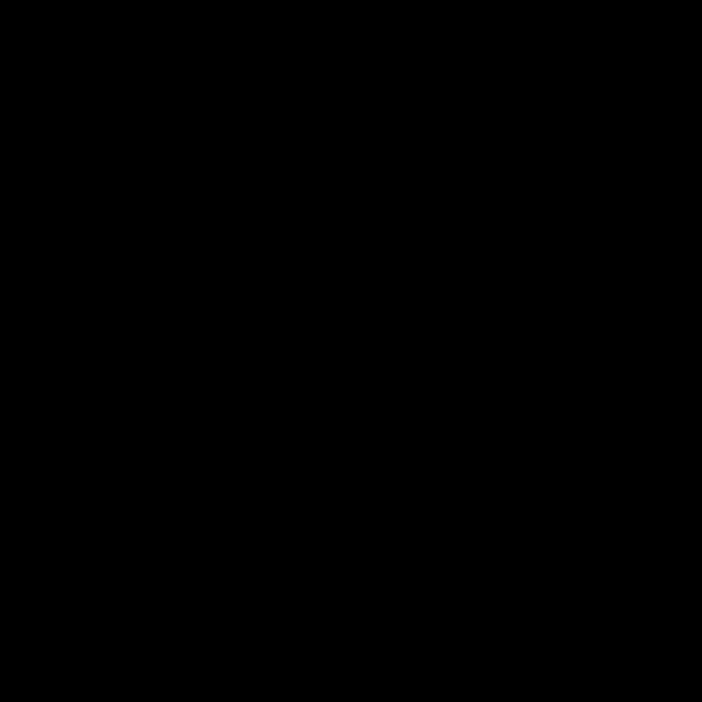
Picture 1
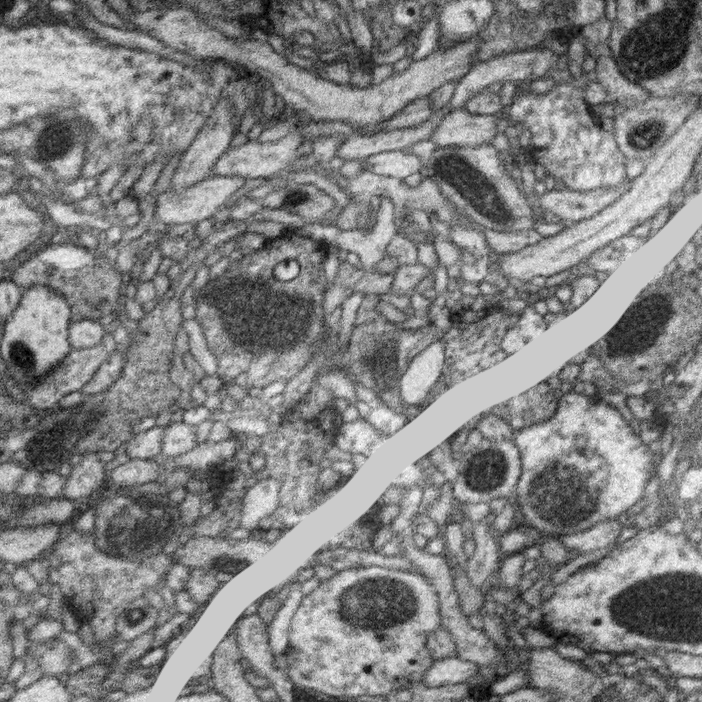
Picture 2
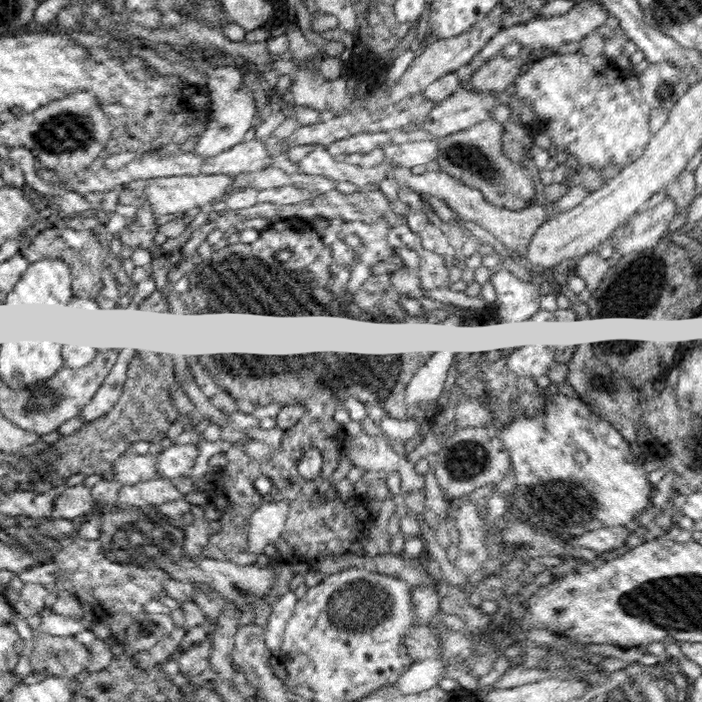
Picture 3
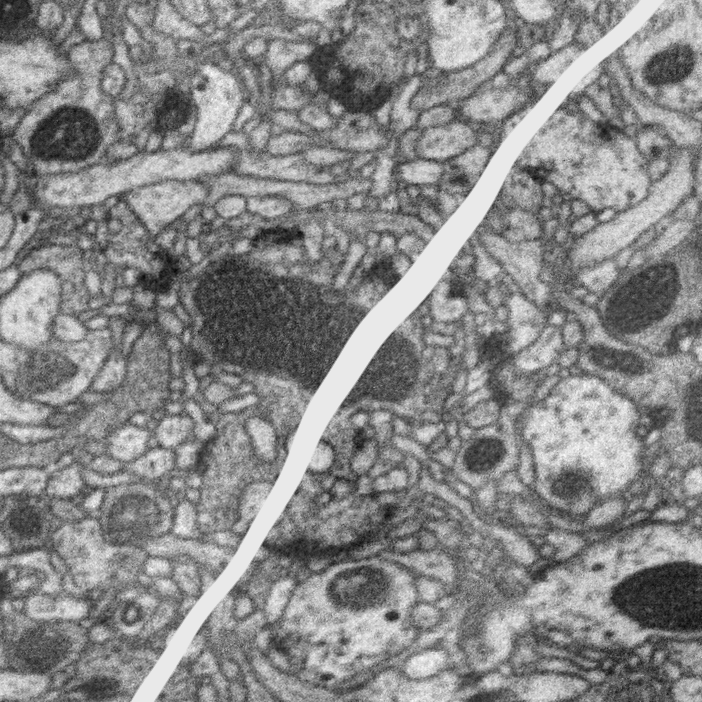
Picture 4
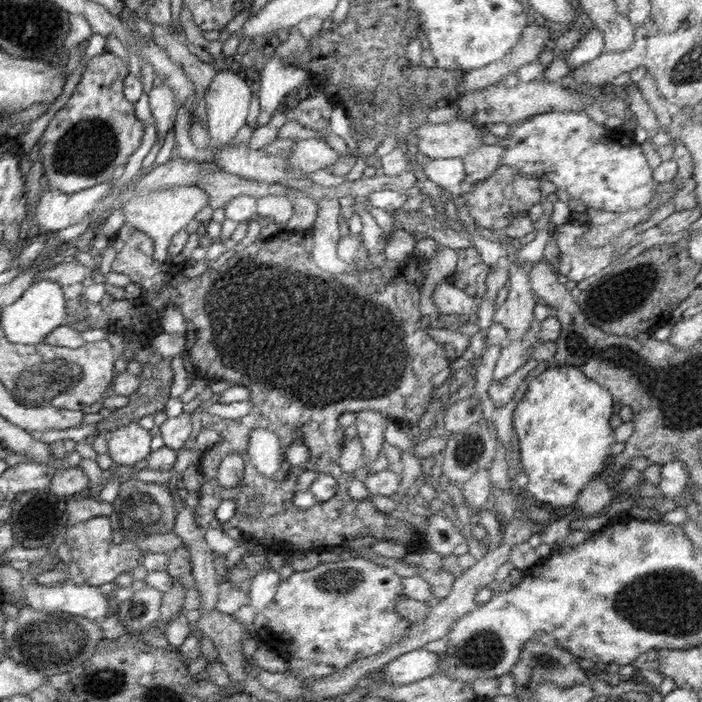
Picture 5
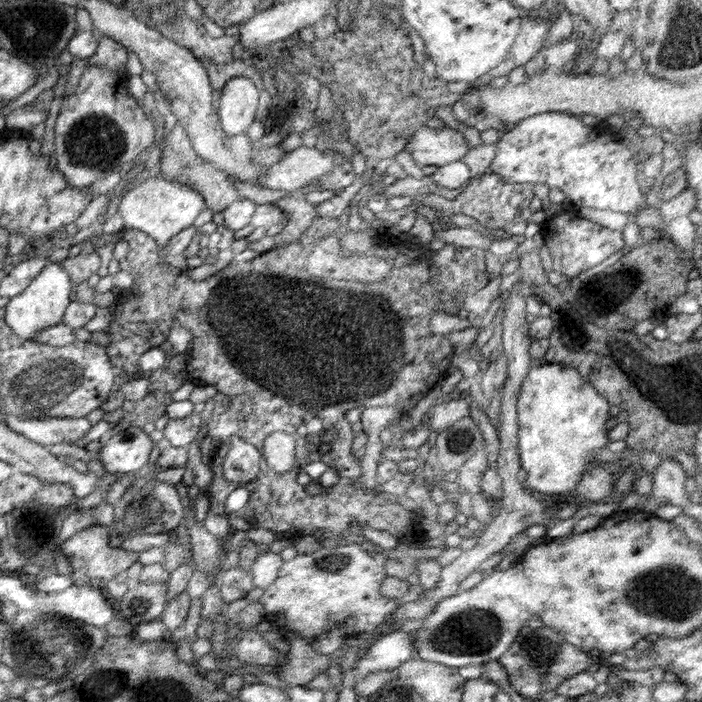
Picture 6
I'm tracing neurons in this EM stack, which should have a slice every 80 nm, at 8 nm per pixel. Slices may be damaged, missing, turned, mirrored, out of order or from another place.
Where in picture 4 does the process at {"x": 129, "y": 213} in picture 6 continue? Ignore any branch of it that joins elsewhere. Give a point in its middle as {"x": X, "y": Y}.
{"x": 158, "y": 205}

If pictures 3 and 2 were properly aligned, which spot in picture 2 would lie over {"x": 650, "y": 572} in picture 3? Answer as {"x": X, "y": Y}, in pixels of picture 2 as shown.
{"x": 640, "y": 571}

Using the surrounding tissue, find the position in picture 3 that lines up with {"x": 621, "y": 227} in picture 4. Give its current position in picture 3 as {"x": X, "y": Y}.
{"x": 617, "y": 198}

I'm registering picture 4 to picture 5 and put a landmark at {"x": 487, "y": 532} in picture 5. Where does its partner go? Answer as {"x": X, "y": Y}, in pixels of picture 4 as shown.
{"x": 495, "y": 530}

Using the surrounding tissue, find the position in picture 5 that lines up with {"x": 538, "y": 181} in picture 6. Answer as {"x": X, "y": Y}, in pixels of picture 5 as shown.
{"x": 547, "y": 183}

